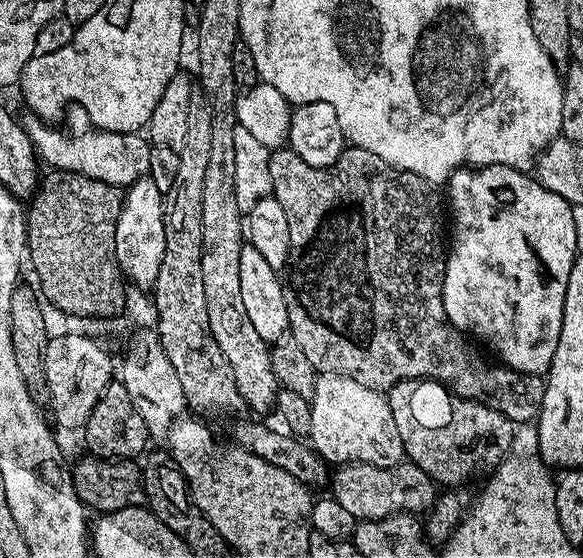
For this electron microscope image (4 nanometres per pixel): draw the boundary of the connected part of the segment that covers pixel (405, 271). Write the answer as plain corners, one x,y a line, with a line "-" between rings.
347,146
343,150
342,156
331,167
313,167
308,165
308,161
304,161
304,167
302,167
302,163
298,163
298,156
294,159
286,159
286,163
282,163
282,179
278,179
272,195
284,207
291,238
288,264
290,283
288,279
286,296
288,321
290,322
289,334
292,336
293,342
298,343
300,349
304,349
304,353
307,355
308,361
312,361
315,371
323,375
343,375
368,389
383,393
389,392
390,388
398,383
403,383
405,379
434,379
437,383
443,383
449,389
450,394
459,395
461,399
471,399
477,403
483,403
488,409
496,409
496,413
508,417
515,425
537,420
544,401
545,378
541,375
525,375
522,371
514,371
511,367
499,365
497,362
489,363
469,343
471,340
446,320
444,301
442,300
442,278
448,262
448,223
447,220
446,223
442,220
443,200
441,203
434,191
437,190
427,183
424,177
420,177
416,173
398,171
380,157
376,157
376,153
368,153
368,149
363,147

